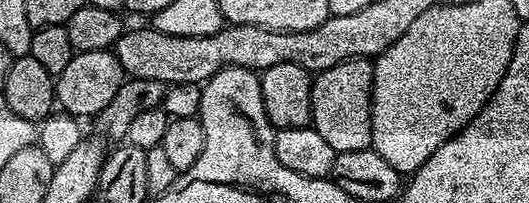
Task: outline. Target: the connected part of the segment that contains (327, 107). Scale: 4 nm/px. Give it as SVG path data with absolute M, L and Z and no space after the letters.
M350 58L313 75L310 121L316 132L332 144L337 153L371 148L374 133L370 123L370 93L374 87L374 62L369 58Z

